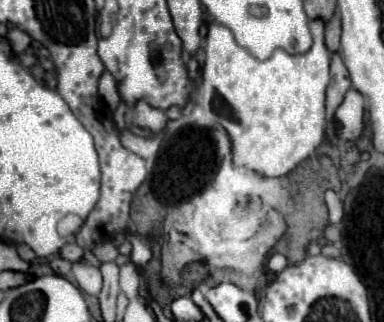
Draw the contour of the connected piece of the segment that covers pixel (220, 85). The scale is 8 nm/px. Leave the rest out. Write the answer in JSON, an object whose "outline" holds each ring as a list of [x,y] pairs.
{"outline":[[[312,20],[310,30],[314,36],[314,44],[306,54],[288,54],[284,50],[276,50],[268,60],[258,60],[236,44],[232,32],[226,26],[216,22],[208,26],[204,48],[206,62],[202,68],[202,92],[204,86],[210,86],[212,92],[230,106],[230,118],[220,118],[220,126],[230,136],[234,166],[252,170],[266,178],[280,178],[292,172],[300,162],[310,158],[322,144],[326,124],[324,100],[330,82],[330,52],[324,44],[324,22]]]}

